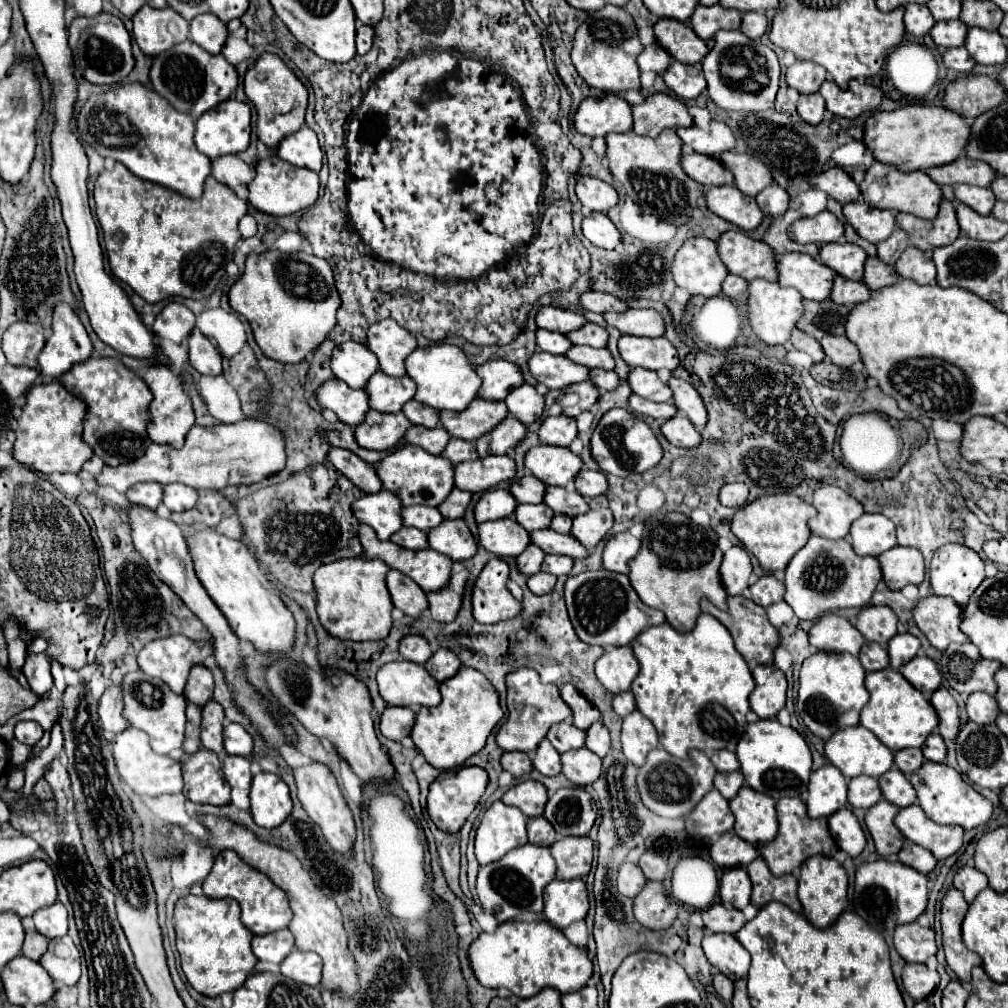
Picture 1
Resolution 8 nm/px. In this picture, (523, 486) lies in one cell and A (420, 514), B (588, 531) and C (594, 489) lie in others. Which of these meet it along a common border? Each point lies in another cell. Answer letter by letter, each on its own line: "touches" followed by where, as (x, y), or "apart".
A: apart
B: apart
C: apart

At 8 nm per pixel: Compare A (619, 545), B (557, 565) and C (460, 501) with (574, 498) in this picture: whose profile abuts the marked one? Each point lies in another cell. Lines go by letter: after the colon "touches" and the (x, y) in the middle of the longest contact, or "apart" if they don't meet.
A: apart
B: apart
C: apart

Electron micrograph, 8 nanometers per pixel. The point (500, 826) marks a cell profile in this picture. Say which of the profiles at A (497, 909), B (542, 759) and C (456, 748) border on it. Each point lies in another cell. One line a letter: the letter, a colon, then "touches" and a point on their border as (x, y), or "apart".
A: touches (503, 855)
B: apart
C: apart

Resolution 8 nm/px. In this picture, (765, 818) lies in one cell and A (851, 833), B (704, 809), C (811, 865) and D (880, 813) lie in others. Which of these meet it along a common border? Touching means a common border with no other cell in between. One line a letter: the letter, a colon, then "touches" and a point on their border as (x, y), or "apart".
A: apart
B: touches (733, 814)
C: apart
D: apart

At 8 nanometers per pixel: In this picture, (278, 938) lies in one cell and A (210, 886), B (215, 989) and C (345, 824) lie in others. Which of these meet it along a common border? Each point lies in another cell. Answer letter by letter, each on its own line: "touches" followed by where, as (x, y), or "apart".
A: touches (270, 932)
B: touches (252, 950)
C: apart

